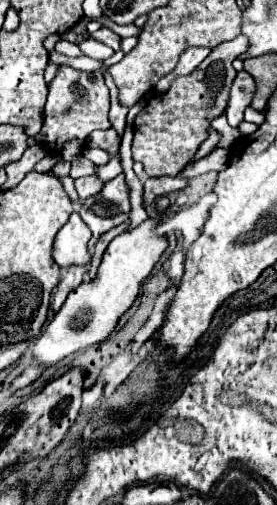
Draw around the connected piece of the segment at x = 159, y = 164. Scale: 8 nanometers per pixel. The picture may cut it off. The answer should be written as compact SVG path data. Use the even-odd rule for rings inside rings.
M244 35L222 43L210 51L202 65L198 65L196 73L190 73L190 77L176 77L166 93L156 93L148 99L134 119L132 143L132 157L144 165L144 173L148 177L178 175L188 161L194 159L198 145L208 139L212 119L220 117L228 107L228 93L236 77L232 61L246 49L248 39Z

